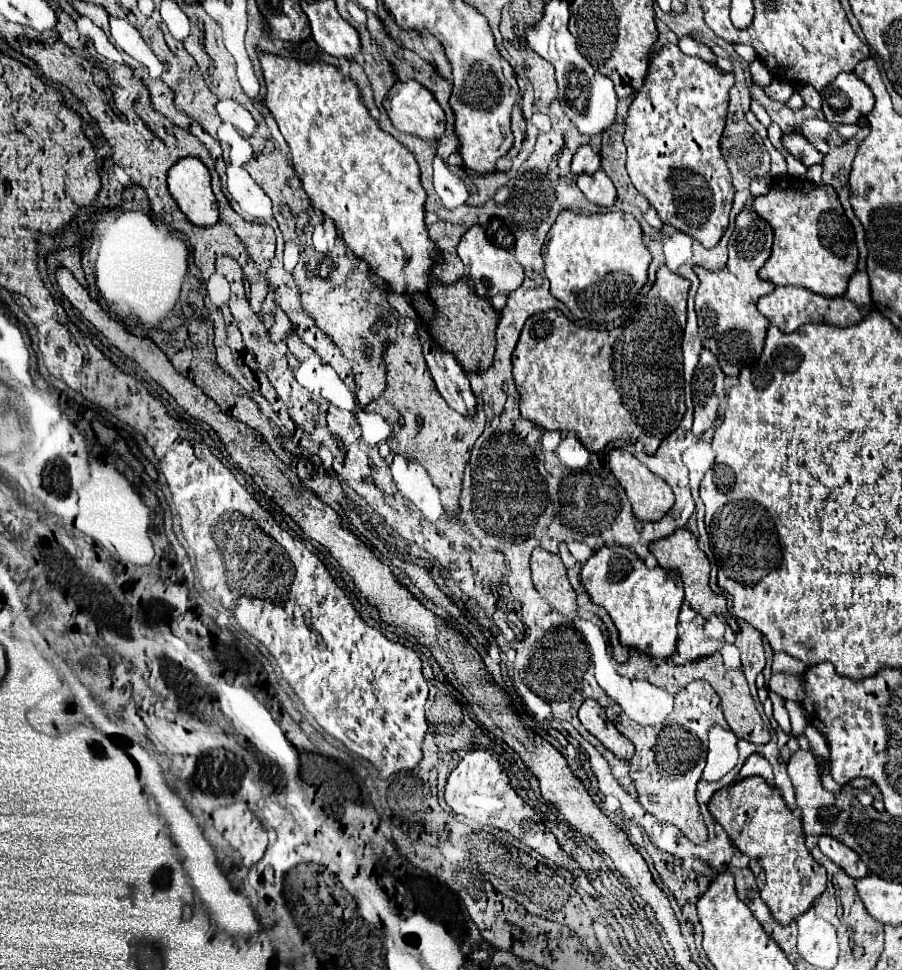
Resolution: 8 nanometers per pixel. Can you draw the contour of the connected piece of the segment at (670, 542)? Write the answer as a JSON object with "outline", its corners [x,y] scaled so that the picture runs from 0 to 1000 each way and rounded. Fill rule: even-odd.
{"outline":[[[755,544],[751,548],[746,548],[744,553],[724,559],[722,561],[722,569],[726,571],[726,575],[728,575],[733,586],[739,586],[739,588],[748,586],[748,588],[755,590],[757,604],[759,604],[759,621],[764,621],[771,631],[775,631],[779,637],[786,637],[788,633],[806,631],[804,614],[802,612],[793,612],[786,606],[786,577],[782,573],[782,569],[775,567],[773,555],[771,555],[768,548],[764,548],[762,544]]]}

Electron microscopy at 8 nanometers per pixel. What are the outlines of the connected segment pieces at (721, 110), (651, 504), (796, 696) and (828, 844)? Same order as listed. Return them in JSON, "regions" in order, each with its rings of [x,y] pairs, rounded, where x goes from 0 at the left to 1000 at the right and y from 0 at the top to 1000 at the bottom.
{"regions":[[[[739,45],[731,56],[722,58],[715,85],[693,122],[695,177],[702,192],[728,216],[735,231],[748,233],[757,241],[777,249],[782,256],[790,256],[806,237],[815,202],[808,173],[797,155],[797,142],[806,120],[808,91],[813,85],[813,76],[799,76],[793,66],[786,66],[773,58],[762,58],[748,45]]],[[[680,462],[673,466],[673,472],[675,472],[675,482],[680,487],[680,491],[684,493],[684,497],[691,501],[691,505],[695,507],[697,511],[697,518],[702,522],[702,528],[708,536],[733,536],[742,524],[746,522],[748,518],[748,511],[746,511],[746,505],[739,501],[737,495],[733,495],[731,491],[726,491],[724,487],[720,487],[704,470],[700,470],[695,464],[688,464],[688,462]]],[[[864,693],[864,695],[855,697],[853,711],[868,718],[868,720],[884,722],[884,724],[888,724],[888,720],[890,720],[888,697],[879,697],[879,695],[870,695],[870,693]]],[[[910,862],[908,864],[908,874],[910,874],[910,878],[919,885],[919,887],[924,887],[928,893],[932,893],[943,905],[948,905],[948,907],[952,907],[952,905],[957,905],[959,901],[961,901],[961,893],[955,889],[955,885],[941,874],[941,872],[937,872],[935,868],[928,868],[926,864],[915,864],[915,862]]]]}

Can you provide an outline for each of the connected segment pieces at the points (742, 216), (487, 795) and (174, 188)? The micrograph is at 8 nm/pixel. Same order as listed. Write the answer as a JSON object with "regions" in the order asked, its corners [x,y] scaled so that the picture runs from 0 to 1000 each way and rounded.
{"regions":[[[[822,216],[815,235],[808,245],[808,268],[802,278],[786,280],[777,274],[771,274],[771,282],[777,289],[777,295],[771,303],[771,322],[775,330],[775,346],[784,361],[790,363],[804,388],[819,388],[822,379],[835,369],[835,365],[844,365],[848,340],[853,330],[839,322],[839,309],[846,303],[857,301],[857,293],[841,289],[839,280],[855,264],[857,237],[848,227],[839,225],[833,216]]],[[[522,773],[513,779],[509,790],[498,798],[498,831],[504,839],[516,841],[529,849],[549,852],[553,856],[564,858],[569,870],[573,872],[586,872],[586,876],[595,876],[595,880],[604,880],[609,889],[618,889],[618,893],[631,893],[631,897],[642,897],[640,889],[629,882],[629,878],[622,876],[618,864],[611,856],[602,849],[602,845],[591,837],[586,829],[582,829],[575,819],[564,808],[564,800],[555,792],[555,788],[538,773]]],[[[221,163],[194,167],[185,177],[185,192],[210,229],[216,233],[241,231],[241,208],[234,198],[232,175]]]]}

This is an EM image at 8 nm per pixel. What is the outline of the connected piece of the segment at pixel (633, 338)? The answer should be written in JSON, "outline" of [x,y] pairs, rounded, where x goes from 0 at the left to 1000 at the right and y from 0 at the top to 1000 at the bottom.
{"outline":[[[739,274],[728,278],[728,289],[713,307],[711,322],[700,332],[680,340],[644,338],[626,328],[622,320],[589,326],[569,363],[569,388],[575,402],[575,421],[582,431],[602,443],[637,445],[655,466],[666,466],[680,454],[711,456],[717,468],[726,468],[735,452],[744,447],[766,421],[766,390],[771,377],[757,369],[755,351],[759,340],[764,289],[744,280]]]}

